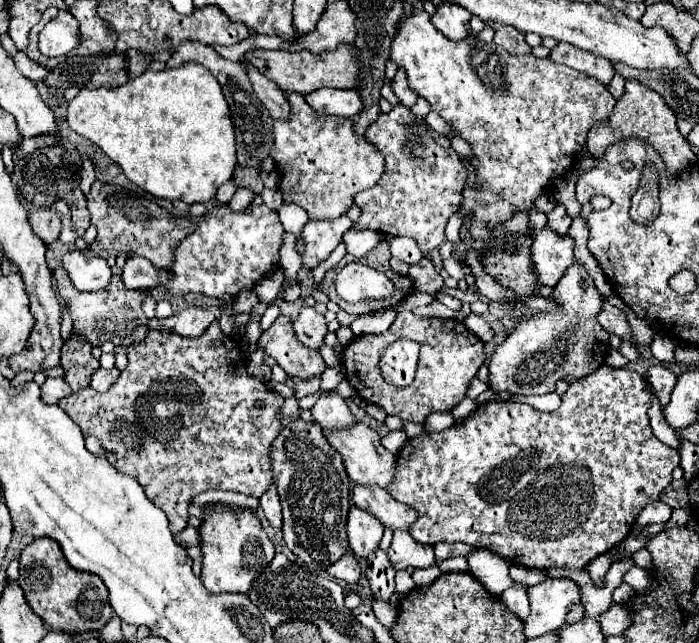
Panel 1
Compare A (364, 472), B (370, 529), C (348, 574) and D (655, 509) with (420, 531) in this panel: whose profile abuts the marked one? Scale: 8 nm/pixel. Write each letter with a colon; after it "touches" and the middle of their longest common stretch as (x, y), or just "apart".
A: touches (394, 471)
B: apart
C: apart
D: touches (642, 508)

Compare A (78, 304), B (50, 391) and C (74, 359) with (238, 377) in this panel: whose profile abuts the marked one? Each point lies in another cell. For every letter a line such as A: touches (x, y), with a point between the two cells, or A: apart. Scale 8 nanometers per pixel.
A: touches (139, 340)
B: touches (65, 396)
C: touches (81, 389)

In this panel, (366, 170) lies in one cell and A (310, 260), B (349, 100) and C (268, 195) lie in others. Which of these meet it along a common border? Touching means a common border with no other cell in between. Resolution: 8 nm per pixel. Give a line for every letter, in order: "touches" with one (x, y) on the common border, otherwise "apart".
A: touches (327, 218)
B: touches (321, 113)
C: touches (281, 194)

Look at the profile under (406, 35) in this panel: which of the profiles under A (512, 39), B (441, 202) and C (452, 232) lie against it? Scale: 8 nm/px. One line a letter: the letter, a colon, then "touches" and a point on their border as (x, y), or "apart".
A: touches (509, 52)
B: touches (460, 195)
C: touches (461, 215)

